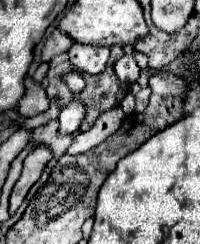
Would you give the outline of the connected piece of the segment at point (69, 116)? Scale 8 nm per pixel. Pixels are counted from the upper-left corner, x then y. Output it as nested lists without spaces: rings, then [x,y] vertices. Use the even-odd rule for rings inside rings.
[[[70,101],[70,105],[66,105],[60,115],[58,115],[58,133],[62,135],[72,135],[78,131],[82,119],[86,115],[86,109],[80,101]]]

